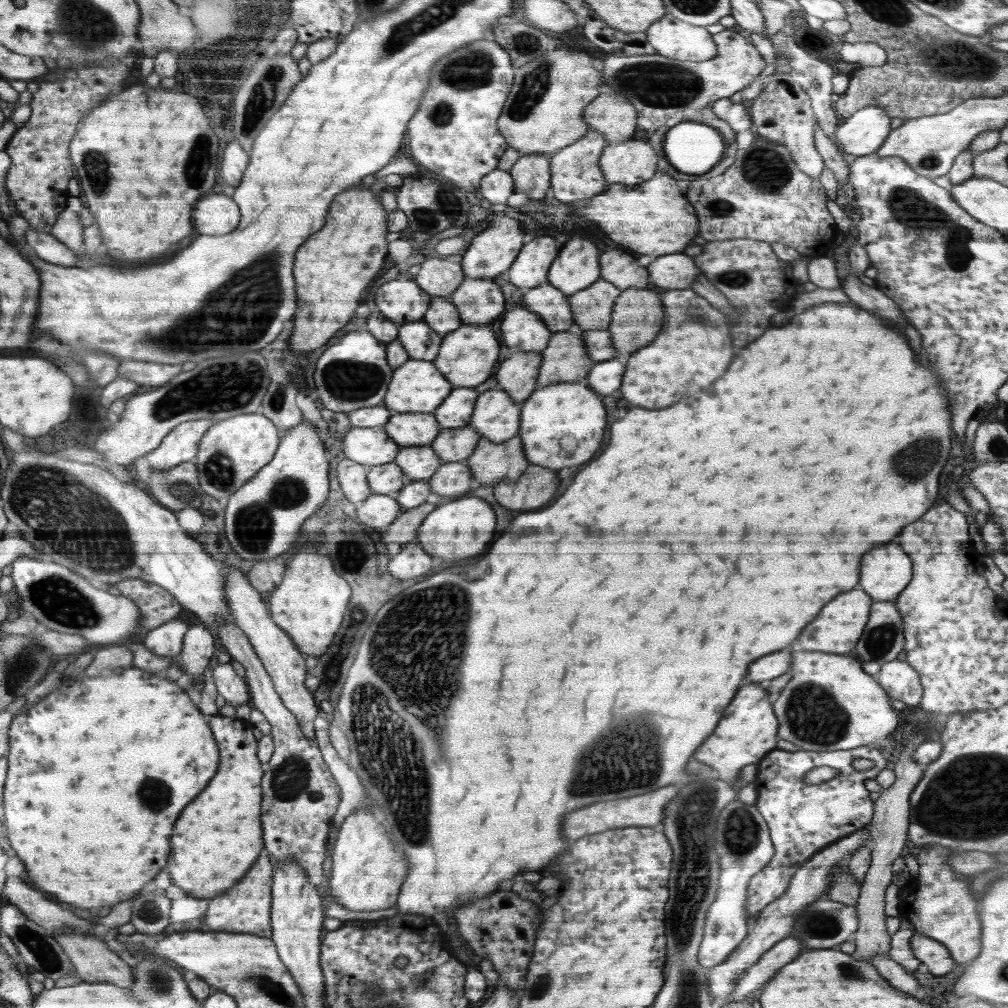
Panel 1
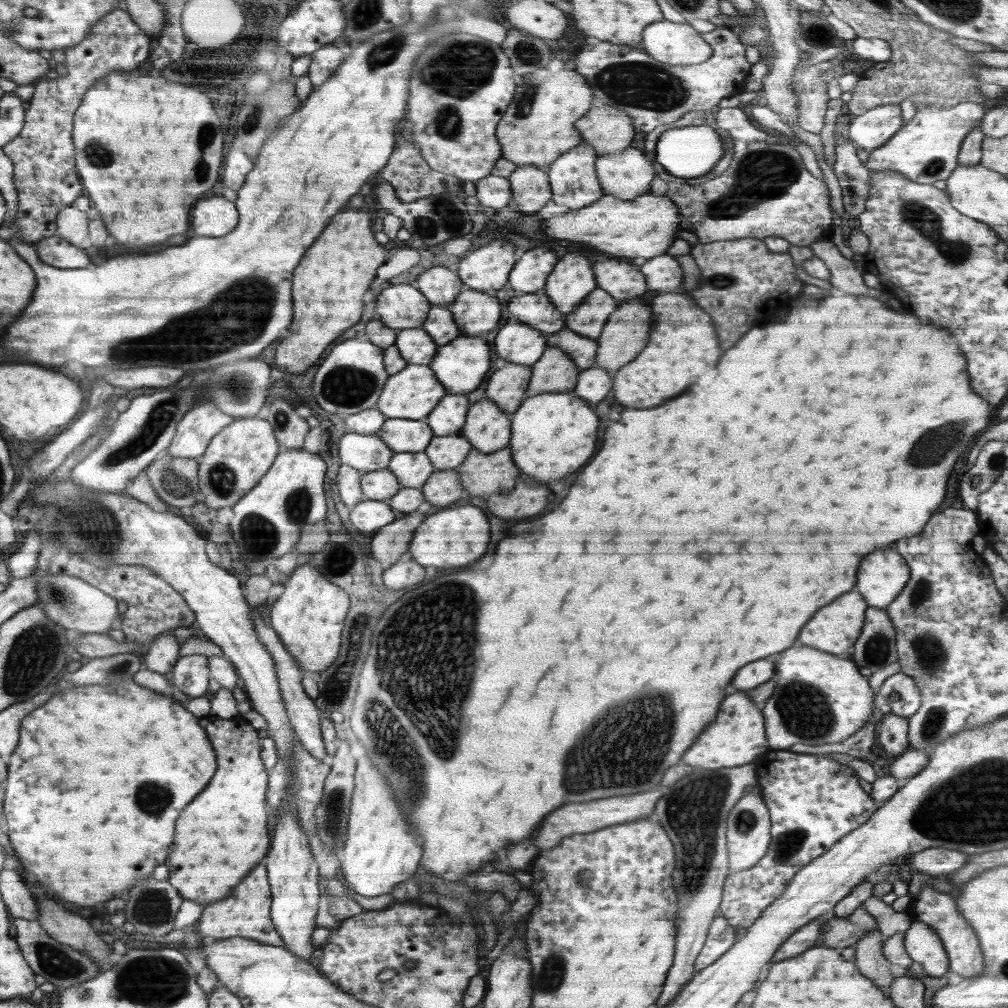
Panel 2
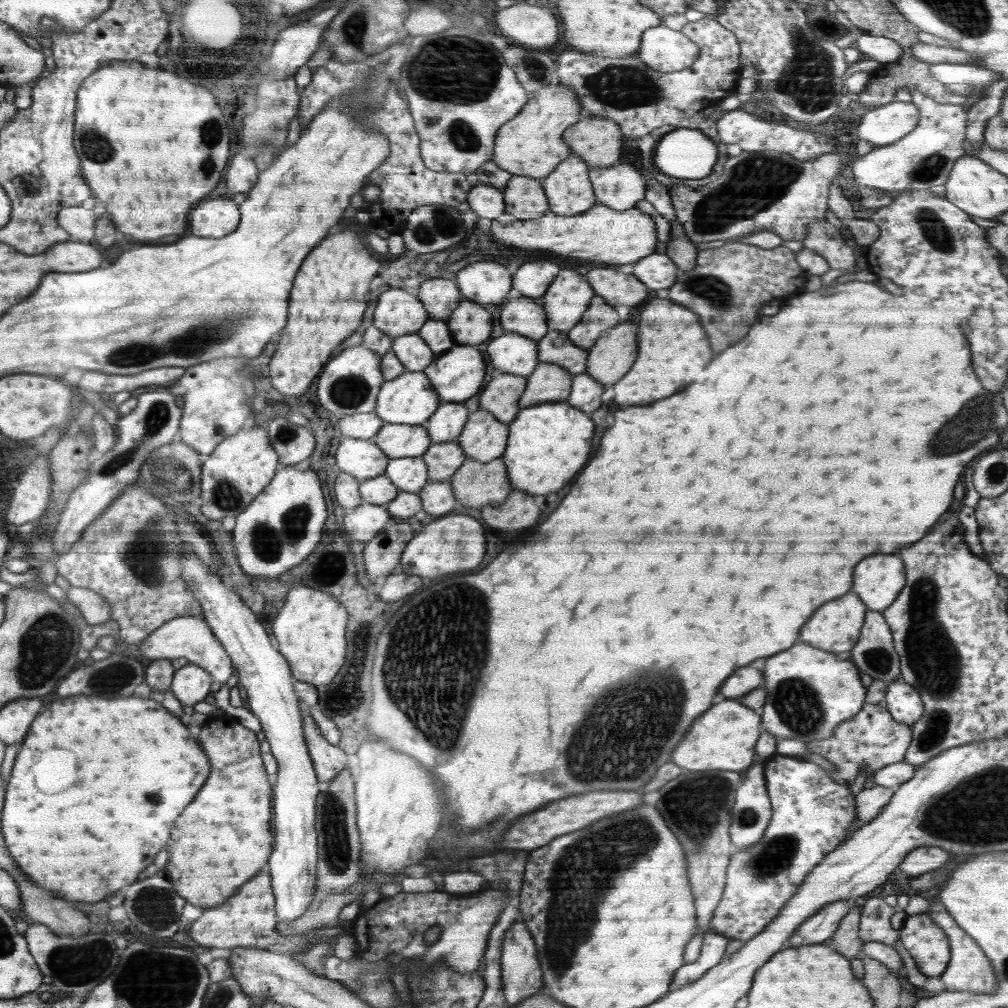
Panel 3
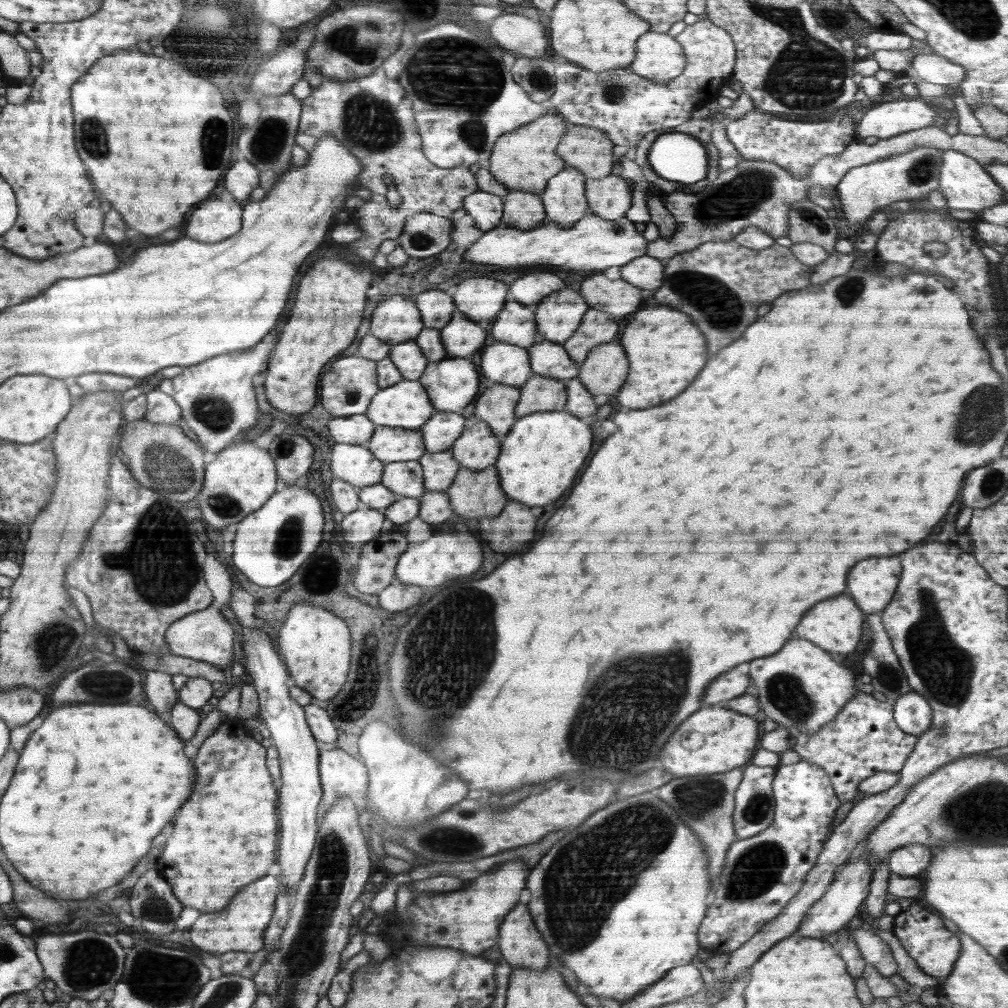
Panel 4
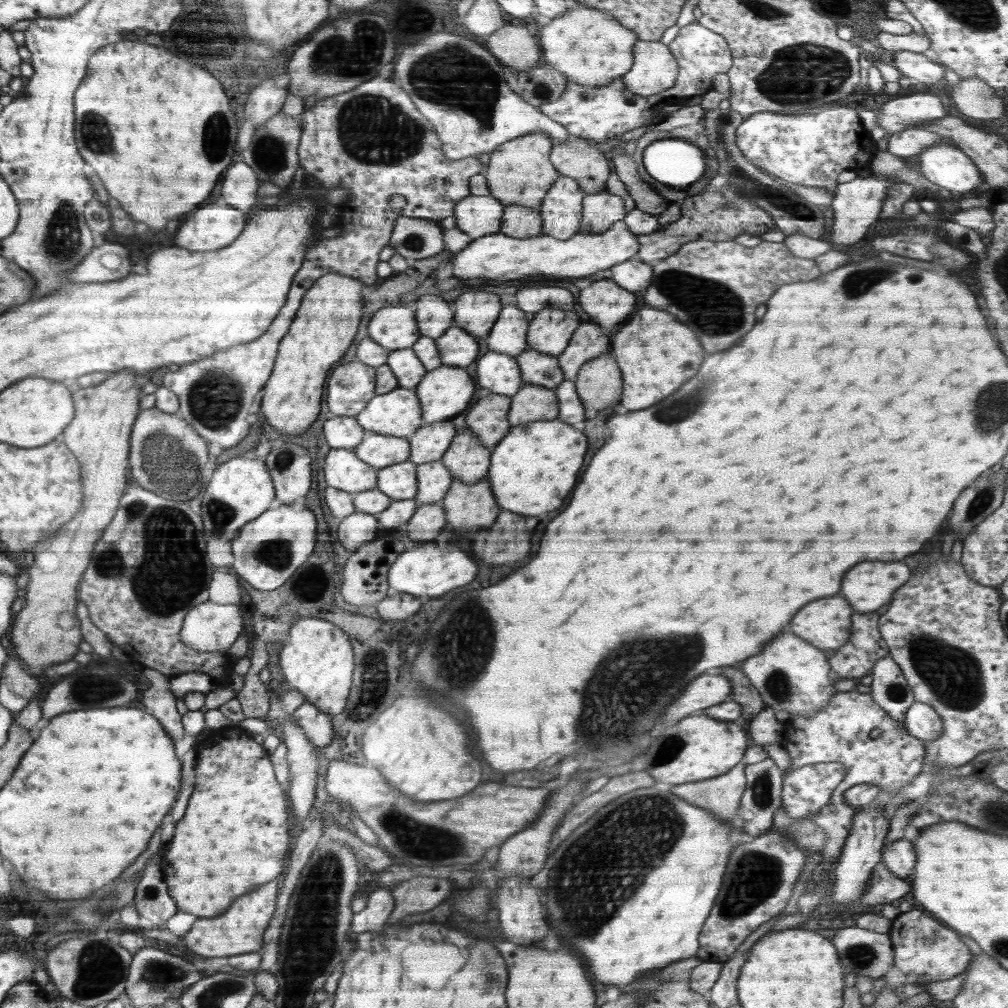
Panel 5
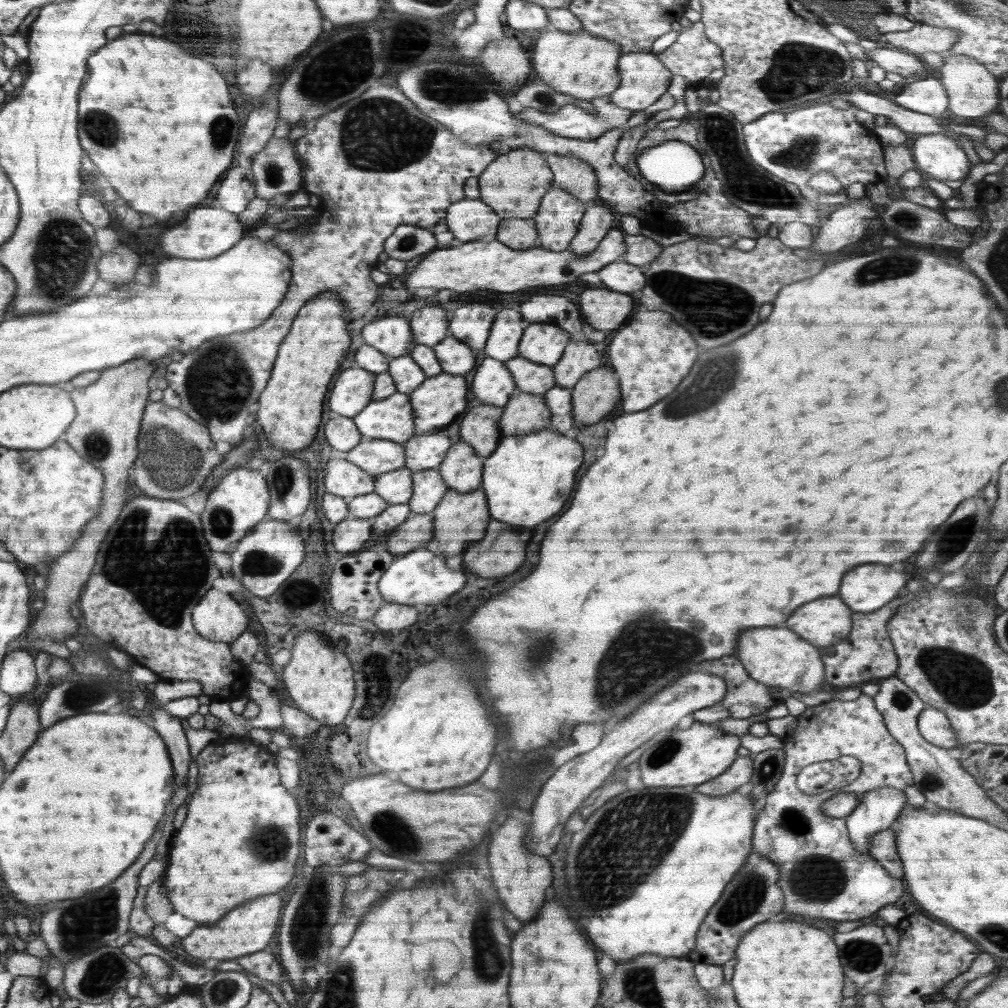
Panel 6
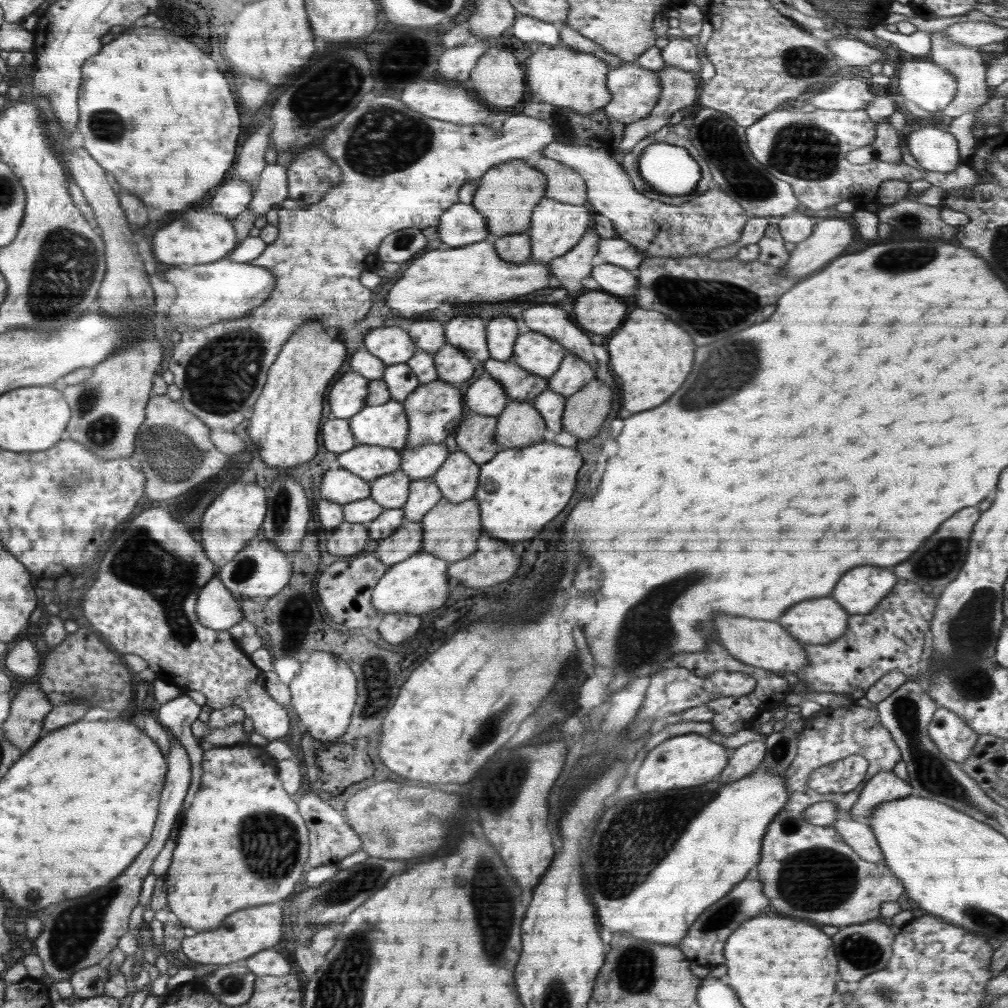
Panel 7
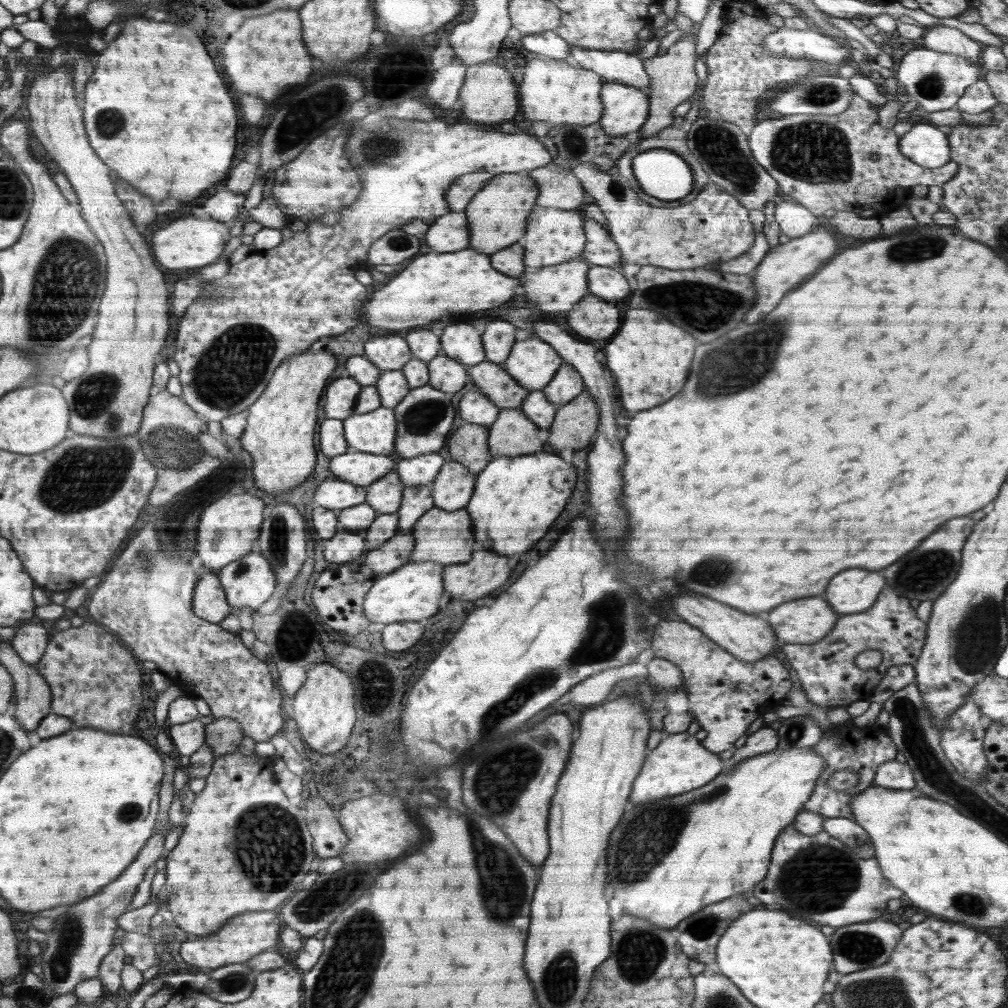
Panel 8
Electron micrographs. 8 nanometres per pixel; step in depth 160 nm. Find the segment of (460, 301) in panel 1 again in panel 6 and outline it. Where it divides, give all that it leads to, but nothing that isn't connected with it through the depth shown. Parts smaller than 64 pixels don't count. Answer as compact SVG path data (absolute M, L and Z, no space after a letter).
M447 335L433 349L443 372L448 374L465 375L476 366L476 352L452 335Z

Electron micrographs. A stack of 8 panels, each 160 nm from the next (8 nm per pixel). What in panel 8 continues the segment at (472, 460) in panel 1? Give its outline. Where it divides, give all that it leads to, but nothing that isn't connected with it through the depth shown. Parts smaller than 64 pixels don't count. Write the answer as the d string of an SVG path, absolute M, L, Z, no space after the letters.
M433 507L425 512L411 532L415 538L415 547L411 554L411 560L415 562L434 561L448 565L456 565L468 562L474 552L473 524L466 508L460 508L452 512Z

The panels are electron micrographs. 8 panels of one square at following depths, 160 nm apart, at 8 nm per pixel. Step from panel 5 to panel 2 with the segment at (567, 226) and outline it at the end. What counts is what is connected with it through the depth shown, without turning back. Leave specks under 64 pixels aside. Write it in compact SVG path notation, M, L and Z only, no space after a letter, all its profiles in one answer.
M582 142L570 151L560 155L547 170L552 200L556 204L567 206L571 211L582 209L604 196L602 185L598 181L595 162L598 156L592 145Z

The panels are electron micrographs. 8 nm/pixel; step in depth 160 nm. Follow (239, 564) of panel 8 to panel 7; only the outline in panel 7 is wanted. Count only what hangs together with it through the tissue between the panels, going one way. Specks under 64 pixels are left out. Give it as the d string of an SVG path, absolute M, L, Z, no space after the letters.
M265 538L260 542L249 544L230 562L217 568L216 576L222 580L223 585L231 591L231 594L236 594L240 598L253 598L278 594L288 584L290 572L292 572L292 568L288 564L286 554L277 549L277 544Z

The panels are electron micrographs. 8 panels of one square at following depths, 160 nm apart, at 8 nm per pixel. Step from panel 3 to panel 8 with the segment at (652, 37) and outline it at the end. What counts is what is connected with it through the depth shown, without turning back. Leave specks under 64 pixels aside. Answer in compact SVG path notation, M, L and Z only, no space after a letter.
M604 82L600 100L603 114L600 125L608 137L638 133L647 122L649 93L622 82Z

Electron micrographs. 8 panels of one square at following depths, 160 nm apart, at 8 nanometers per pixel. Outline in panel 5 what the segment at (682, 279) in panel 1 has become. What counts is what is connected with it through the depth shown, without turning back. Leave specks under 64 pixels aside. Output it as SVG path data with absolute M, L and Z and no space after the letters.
M628 259L622 262L622 264L612 266L609 269L612 272L612 280L618 286L630 290L630 292L642 290L642 288L645 290L651 285L653 265L646 264L646 262L642 262L640 259Z

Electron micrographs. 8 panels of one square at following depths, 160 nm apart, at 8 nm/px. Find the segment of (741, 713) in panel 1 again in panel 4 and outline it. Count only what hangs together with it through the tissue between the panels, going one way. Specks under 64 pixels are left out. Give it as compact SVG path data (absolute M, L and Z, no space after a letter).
M710 706L706 710L698 710L676 728L676 732L662 746L657 760L664 770L674 776L724 773L744 767L757 751L758 725L759 722L752 716L727 708Z

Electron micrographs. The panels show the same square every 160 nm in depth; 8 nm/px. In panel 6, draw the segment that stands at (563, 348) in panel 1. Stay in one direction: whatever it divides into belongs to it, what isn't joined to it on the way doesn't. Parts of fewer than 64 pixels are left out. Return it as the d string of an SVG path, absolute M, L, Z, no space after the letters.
M518 391L510 397L500 417L502 437L540 432L551 427L551 416L543 395Z

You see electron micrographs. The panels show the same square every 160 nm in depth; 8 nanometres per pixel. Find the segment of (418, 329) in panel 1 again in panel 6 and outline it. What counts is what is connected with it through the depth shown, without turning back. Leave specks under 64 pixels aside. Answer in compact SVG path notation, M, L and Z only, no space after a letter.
M410 355L390 359L387 371L393 378L396 390L402 394L410 394L427 379L425 372Z

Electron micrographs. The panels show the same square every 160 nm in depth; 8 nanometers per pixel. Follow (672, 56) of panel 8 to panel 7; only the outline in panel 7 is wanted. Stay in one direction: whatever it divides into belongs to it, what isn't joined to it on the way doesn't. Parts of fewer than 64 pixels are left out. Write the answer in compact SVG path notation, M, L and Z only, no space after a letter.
M664 65L655 72L660 79L661 93L656 106L644 119L632 122L624 128L624 140L620 140L620 152L630 152L632 146L669 124L670 118L679 109L695 105L700 83L696 75L680 67Z

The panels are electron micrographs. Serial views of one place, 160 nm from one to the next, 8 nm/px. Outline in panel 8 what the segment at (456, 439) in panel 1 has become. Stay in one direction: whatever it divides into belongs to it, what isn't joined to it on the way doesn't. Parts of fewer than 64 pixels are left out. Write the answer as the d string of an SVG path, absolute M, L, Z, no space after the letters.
M431 484L406 486L400 508L395 512L399 518L398 532L411 534L418 519L433 507Z

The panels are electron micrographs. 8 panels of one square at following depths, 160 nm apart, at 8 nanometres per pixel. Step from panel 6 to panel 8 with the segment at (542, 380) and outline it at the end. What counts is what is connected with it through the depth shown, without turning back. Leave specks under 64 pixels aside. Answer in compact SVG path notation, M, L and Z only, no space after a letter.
M484 360L468 366L467 371L477 390L483 392L498 409L521 408L522 401L530 394L530 390L520 386L500 363Z

